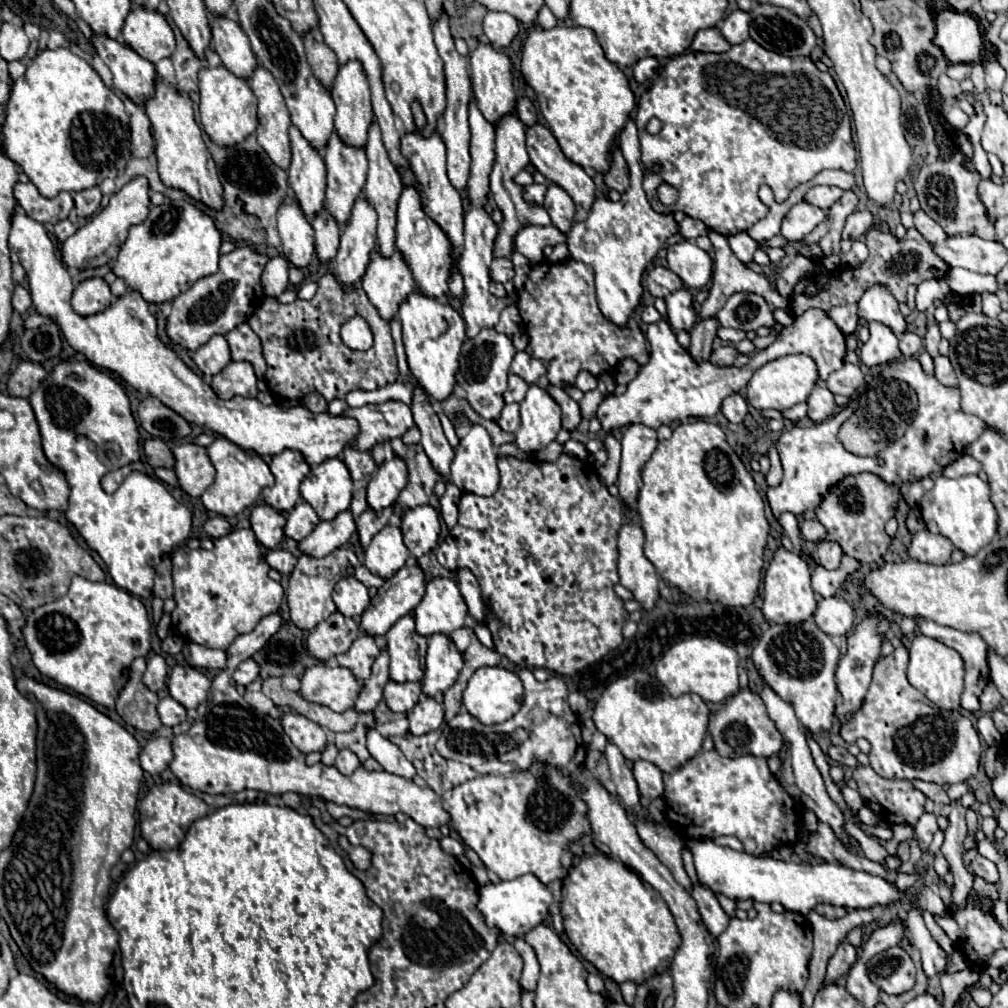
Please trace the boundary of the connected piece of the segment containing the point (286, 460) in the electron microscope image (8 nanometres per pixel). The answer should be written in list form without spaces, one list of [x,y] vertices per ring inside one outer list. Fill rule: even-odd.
[[[285,450],[271,460],[271,472],[275,476],[273,488],[263,488],[263,498],[267,504],[287,514],[299,500],[299,484],[309,474],[309,464],[301,452]]]

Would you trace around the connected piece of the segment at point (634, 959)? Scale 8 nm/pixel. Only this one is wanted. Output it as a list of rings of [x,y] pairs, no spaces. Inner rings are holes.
[[[583,852],[581,860],[577,860],[577,864],[569,868],[561,888],[561,916],[565,924],[565,934],[579,950],[579,954],[617,984],[625,980],[641,984],[649,976],[667,970],[673,962],[675,950],[681,944],[673,914],[669,912],[661,894],[653,886],[643,882],[641,876],[629,866],[621,864],[621,860],[615,860],[603,852]]]

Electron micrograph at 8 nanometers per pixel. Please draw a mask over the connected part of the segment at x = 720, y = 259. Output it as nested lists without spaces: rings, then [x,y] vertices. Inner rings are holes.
[[[709,232],[709,240],[713,242],[713,248],[715,248],[715,260],[713,260],[715,264],[713,264],[713,284],[711,284],[711,288],[709,288],[709,298],[701,304],[701,310],[699,310],[699,318],[701,318],[701,320],[707,320],[709,316],[717,316],[717,312],[723,308],[723,304],[727,302],[727,298],[729,298],[731,294],[735,294],[735,292],[755,292],[755,294],[761,294],[761,296],[769,302],[769,306],[771,306],[773,310],[775,310],[775,308],[785,308],[785,306],[789,306],[789,302],[787,302],[785,298],[781,298],[779,292],[775,292],[775,290],[769,286],[769,282],[767,282],[765,276],[761,276],[761,274],[757,274],[755,270],[751,270],[749,266],[745,266],[745,264],[733,254],[733,250],[729,248],[725,236],[721,236],[721,234],[717,234],[717,232]]]

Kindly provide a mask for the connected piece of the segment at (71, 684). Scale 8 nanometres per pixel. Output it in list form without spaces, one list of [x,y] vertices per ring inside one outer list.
[[[73,576],[69,592],[65,596],[57,598],[51,604],[35,608],[27,616],[23,638],[31,652],[33,664],[43,676],[95,704],[105,706],[107,710],[115,710],[115,700],[129,678],[129,666],[133,658],[147,656],[151,648],[151,620],[143,602],[127,590],[121,590],[107,582],[91,582],[83,576]]]

